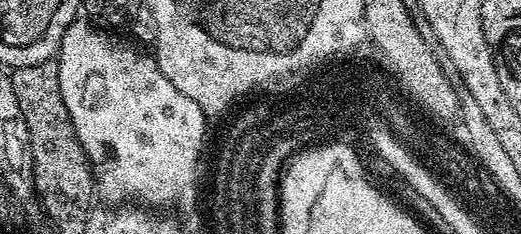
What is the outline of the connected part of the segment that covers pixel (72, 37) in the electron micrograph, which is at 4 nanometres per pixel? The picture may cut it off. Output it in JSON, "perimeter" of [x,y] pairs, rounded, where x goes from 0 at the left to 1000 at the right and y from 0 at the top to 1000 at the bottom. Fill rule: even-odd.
{"perimeter":[[[146,77],[131,111],[107,244],[123,453],[131,453],[146,573],[173,671],[186,833],[211,872],[267,855],[273,872],[298,872],[303,897],[317,872],[349,872],[372,821],[397,483],[315,333],[294,235],[280,226],[278,239],[219,154],[225,150],[196,132],[188,111],[169,120],[159,77]]]}

